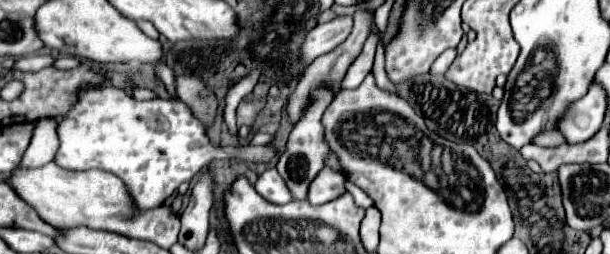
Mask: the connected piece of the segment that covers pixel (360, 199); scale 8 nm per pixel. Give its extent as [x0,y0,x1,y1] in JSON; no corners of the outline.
[345,181,373,209]

